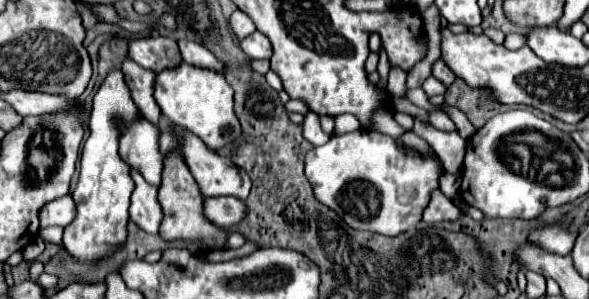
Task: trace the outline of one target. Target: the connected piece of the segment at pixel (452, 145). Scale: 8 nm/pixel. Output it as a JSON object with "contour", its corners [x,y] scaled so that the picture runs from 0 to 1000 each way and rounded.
{"contour":[[[703,395],[703,428],[699,435],[733,488],[733,502],[744,515],[744,528],[750,535],[754,562],[764,582],[781,589],[791,468],[784,468],[784,455],[778,441],[740,435],[727,408],[716,408],[713,395]]]}

